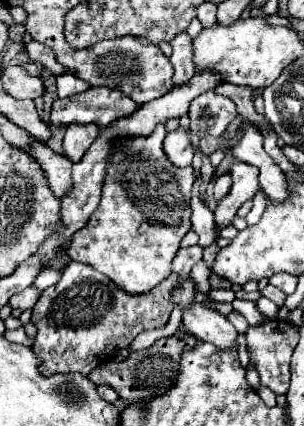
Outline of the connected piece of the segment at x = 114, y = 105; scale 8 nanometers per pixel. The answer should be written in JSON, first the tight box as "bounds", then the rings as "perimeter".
{"bounds":[49,88,139,126],"perimeter":[[[89,88],[83,94],[55,100],[49,122],[53,126],[67,126],[73,122],[93,122],[97,126],[107,126],[117,118],[129,116],[129,112],[135,112],[135,108],[139,108],[139,104],[127,100],[123,92],[109,88]]]}

